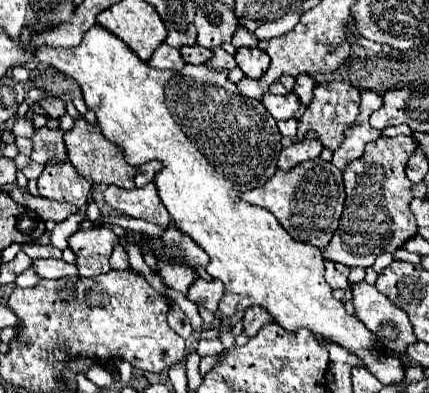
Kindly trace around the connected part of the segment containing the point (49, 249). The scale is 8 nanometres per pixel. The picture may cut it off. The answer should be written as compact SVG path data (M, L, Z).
M23 245L23 251L25 251L31 259L55 257L55 247L53 247L53 245Z

